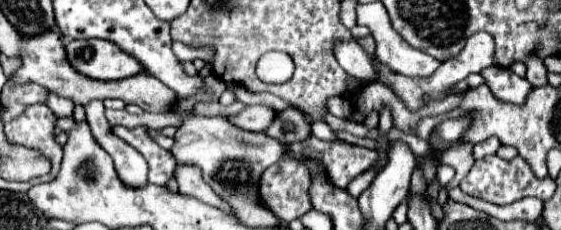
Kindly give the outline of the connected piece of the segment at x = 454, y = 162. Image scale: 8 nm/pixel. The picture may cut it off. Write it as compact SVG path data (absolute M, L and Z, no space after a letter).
M464 143L464 145L458 145L458 147L452 147L452 149L448 149L448 151L444 151L442 153L442 157L440 157L440 163L448 163L448 165L452 165L454 169L456 169L456 175L454 175L454 179L452 179L452 183L448 183L446 187L442 187L440 189L440 196L438 197L438 201L440 205L444 204L444 201L448 199L448 191L450 189L454 189L454 187L458 187L458 183L460 183L460 179L470 171L470 167L474 165L474 155L472 155L472 143L468 145L468 143Z

